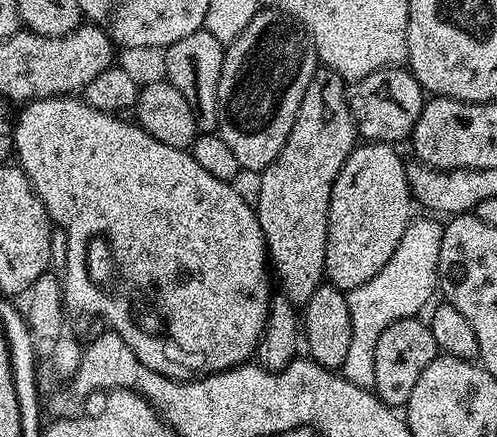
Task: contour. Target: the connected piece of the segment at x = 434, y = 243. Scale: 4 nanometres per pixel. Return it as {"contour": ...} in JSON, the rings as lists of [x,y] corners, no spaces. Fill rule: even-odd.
{"contour":[[[413,219],[406,234],[402,234],[402,242],[398,242],[398,250],[394,250],[390,262],[386,262],[386,266],[382,266],[374,278],[347,293],[352,332],[346,362],[340,372],[348,381],[371,389],[374,386],[374,346],[382,330],[399,320],[419,317],[420,311],[429,307],[428,299],[432,291],[435,293],[438,288],[443,233],[441,221]]]}

